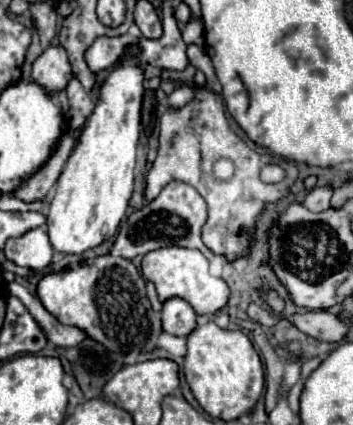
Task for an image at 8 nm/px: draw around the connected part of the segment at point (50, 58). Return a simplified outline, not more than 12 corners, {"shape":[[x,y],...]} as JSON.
{"shape":[[50,45],[32,65],[32,79],[50,93],[72,77],[62,45]]}

